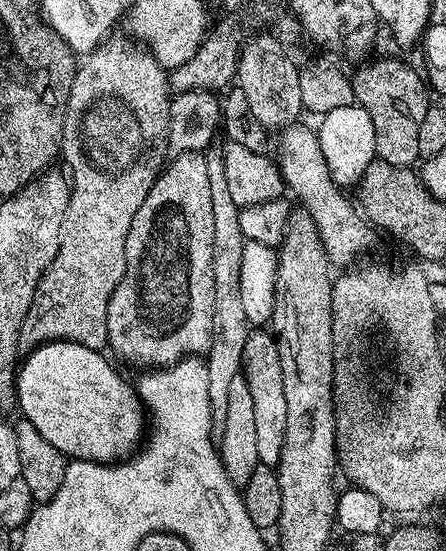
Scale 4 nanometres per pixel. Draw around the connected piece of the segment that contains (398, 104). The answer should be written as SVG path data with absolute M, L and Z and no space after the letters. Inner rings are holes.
M371 60L351 77L351 85L355 99L362 102L363 108L370 114L370 122L374 122L376 155L392 166L412 168L415 160L421 159L418 130L430 106L430 89L419 71L416 73L400 60Z

